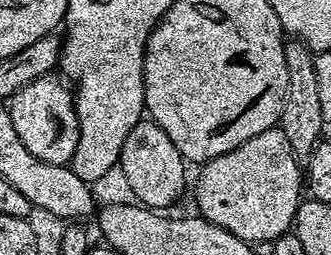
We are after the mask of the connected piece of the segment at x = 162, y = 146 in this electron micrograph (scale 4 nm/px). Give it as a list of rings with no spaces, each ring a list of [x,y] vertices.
[[[145,117],[138,125],[134,125],[134,129],[130,129],[122,145],[118,171],[124,174],[132,190],[131,198],[137,204],[149,209],[168,209],[164,207],[178,202],[184,191],[184,167],[186,160],[178,153],[178,149],[174,149],[174,141],[170,141],[170,137],[166,137],[164,130],[151,118]]]

